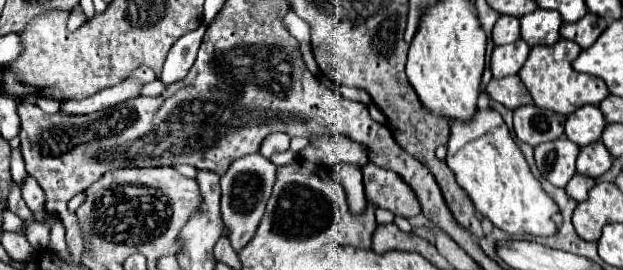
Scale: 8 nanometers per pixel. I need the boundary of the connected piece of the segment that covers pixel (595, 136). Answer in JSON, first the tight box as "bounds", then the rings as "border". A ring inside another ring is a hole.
{"bounds":[565,104,607,148],"border":[[[587,104],[567,116],[565,136],[583,148],[587,144],[597,142],[601,138],[601,130],[605,126],[607,126],[607,122],[605,122],[599,106]]]}

